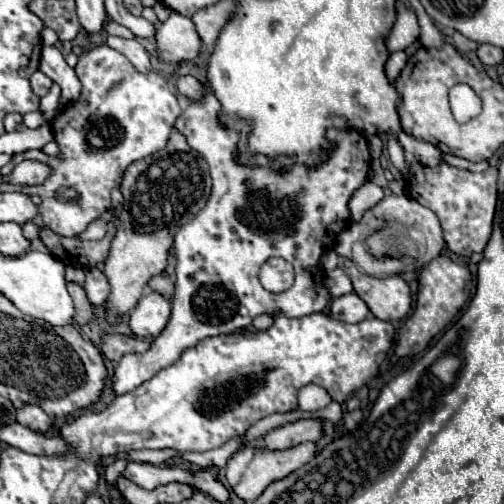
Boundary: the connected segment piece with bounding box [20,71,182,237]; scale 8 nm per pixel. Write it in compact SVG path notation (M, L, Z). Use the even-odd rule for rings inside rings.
M134 71L134 77L116 83L116 87L112 87L112 91L108 91L98 105L80 105L78 101L56 119L52 129L62 157L56 159L44 155L42 151L30 151L28 157L40 157L42 163L48 163L52 175L42 185L22 187L20 191L42 197L40 213L46 227L58 235L76 237L88 227L90 221L108 211L110 191L120 187L126 167L136 159L144 159L166 147L168 135L180 113L182 109L178 99L160 73ZM60 187L74 189L78 199L62 203L58 199Z

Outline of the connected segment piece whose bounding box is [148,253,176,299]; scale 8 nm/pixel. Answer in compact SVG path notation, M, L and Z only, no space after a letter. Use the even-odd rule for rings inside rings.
M170 253L166 271L160 273L160 275L156 275L156 277L152 277L152 279L148 281L148 287L150 287L152 291L164 295L166 299L172 299L172 295L174 295L174 287L176 287L176 285L174 285L174 283L176 283L174 267L176 267L176 259L174 259L174 253Z

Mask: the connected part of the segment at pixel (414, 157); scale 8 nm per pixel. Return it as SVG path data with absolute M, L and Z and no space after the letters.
M404 131L398 135L398 141L404 149L404 157L410 167L408 193L436 213L436 217L440 219L448 249L460 257L470 257L474 251L484 251L492 233L498 169L488 167L482 173L460 171L448 165L446 161L442 161L440 149L432 143L418 141Z

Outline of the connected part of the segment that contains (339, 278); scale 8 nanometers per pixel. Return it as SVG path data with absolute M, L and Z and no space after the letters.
M336 267L328 277L326 277L326 289L332 297L340 297L352 291L352 283L348 275L342 271L342 267Z

